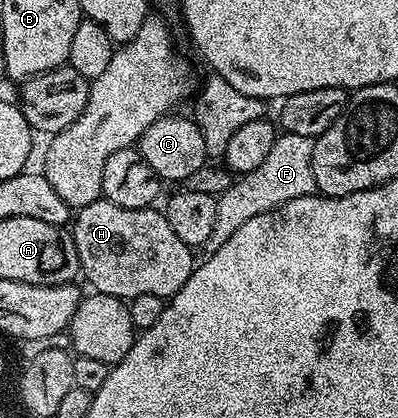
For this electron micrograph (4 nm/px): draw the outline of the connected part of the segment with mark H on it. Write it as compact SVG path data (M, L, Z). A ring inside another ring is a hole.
M103 197L96 199L90 205L79 208L75 212L74 218L70 223L70 230L72 233L72 240L78 249L78 261L80 262L80 269L83 278L88 278L88 283L93 292L102 295L113 295L116 299L123 299L131 301L134 297L142 297L142 293L150 293L156 295L162 300L167 300L169 297L176 295L178 289L182 289L182 285L186 285L186 281L192 275L192 268L194 266L193 248L188 247L174 234L174 229L170 229L170 221L166 221L163 210L157 209L155 206L143 207L142 209L122 209L122 205L114 205L110 200Z

